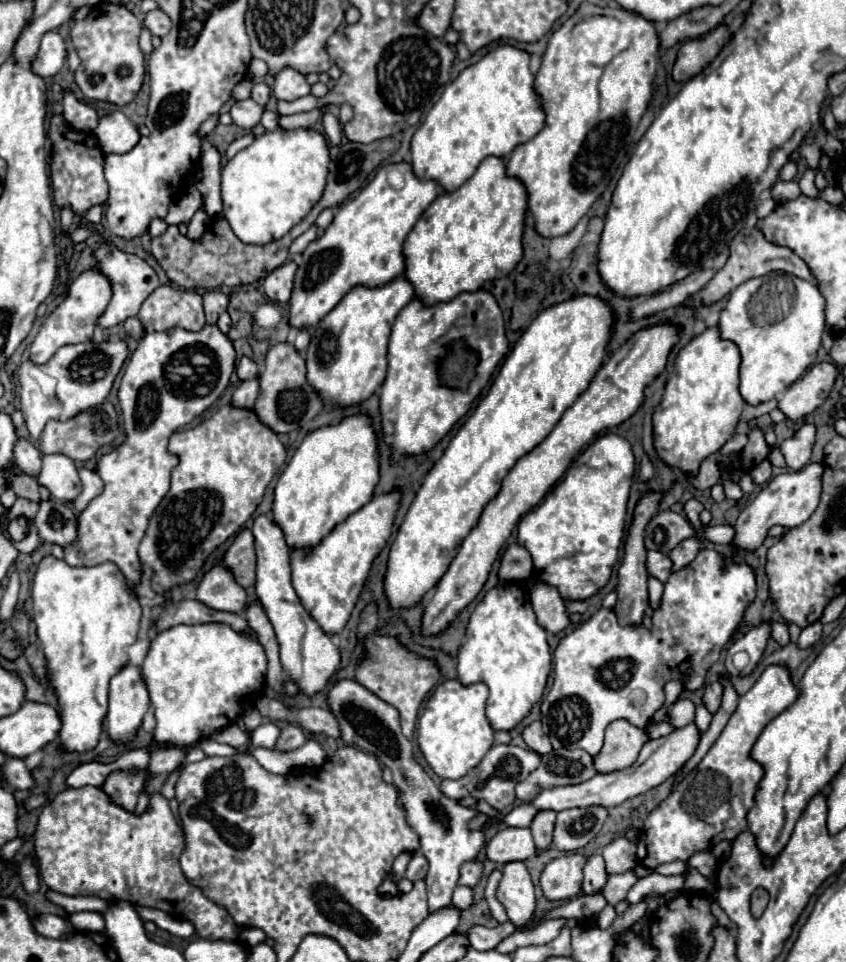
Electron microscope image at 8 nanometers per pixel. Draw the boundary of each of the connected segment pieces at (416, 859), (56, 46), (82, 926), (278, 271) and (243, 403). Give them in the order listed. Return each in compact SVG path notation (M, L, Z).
M415 852L411 862L409 862L409 868L407 868L407 874L405 878L409 880L423 880L427 876L427 870L429 870L429 864L427 864L427 858L421 854L421 852Z
M47 32L41 40L39 56L35 58L33 72L47 78L55 76L67 58L67 44L59 32Z
M77 912L77 914L71 914L69 920L77 930L83 930L83 932L101 932L105 928L103 914L99 912Z
M291 260L279 268L275 268L265 280L263 280L263 290L271 302L277 304L287 304L293 288L293 276L295 276L297 264Z
M257 378L241 382L239 388L233 392L231 406L233 408L247 408L247 410L251 410L255 400L257 400L257 394L259 394L259 380Z

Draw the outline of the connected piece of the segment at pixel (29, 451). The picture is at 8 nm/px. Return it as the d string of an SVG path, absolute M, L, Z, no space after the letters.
M17 440L15 446L15 464L23 474L29 474L33 478L39 476L41 472L41 452L37 450L35 444L29 444L27 440Z

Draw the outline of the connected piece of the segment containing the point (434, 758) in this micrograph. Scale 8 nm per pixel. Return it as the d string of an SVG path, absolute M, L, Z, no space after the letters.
M445 680L439 684L429 698L425 712L418 719L416 737L421 754L425 756L427 764L433 768L433 772L439 778L463 778L471 768L479 764L479 760L487 754L487 750L493 746L493 728L485 716L485 700L489 696L489 690L485 684L473 684L463 686L459 680Z

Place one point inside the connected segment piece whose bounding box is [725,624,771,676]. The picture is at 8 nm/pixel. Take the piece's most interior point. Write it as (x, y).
(753, 642)

